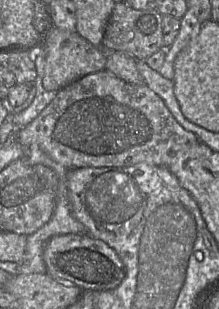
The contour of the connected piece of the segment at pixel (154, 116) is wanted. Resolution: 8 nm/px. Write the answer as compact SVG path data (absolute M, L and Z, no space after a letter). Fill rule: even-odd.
M106 69L85 75L58 90L48 106L31 123L18 130L16 139L24 149L37 146L68 170L129 167L140 163L168 168L178 153L199 142L195 134L177 122L164 101L146 84L127 83Z

